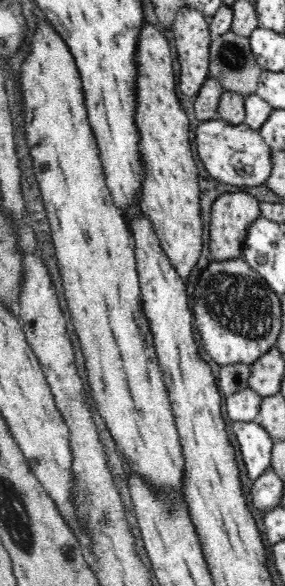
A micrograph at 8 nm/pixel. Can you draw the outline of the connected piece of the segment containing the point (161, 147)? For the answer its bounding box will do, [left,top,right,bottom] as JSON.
[134,21,204,282]

